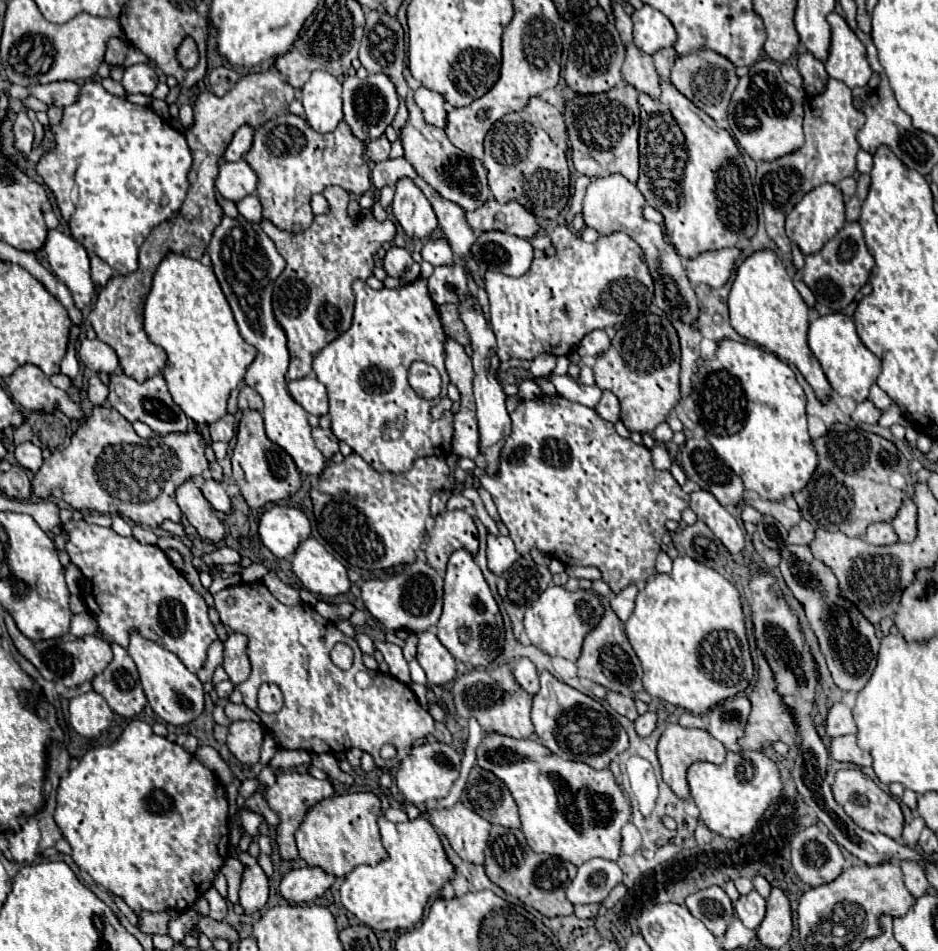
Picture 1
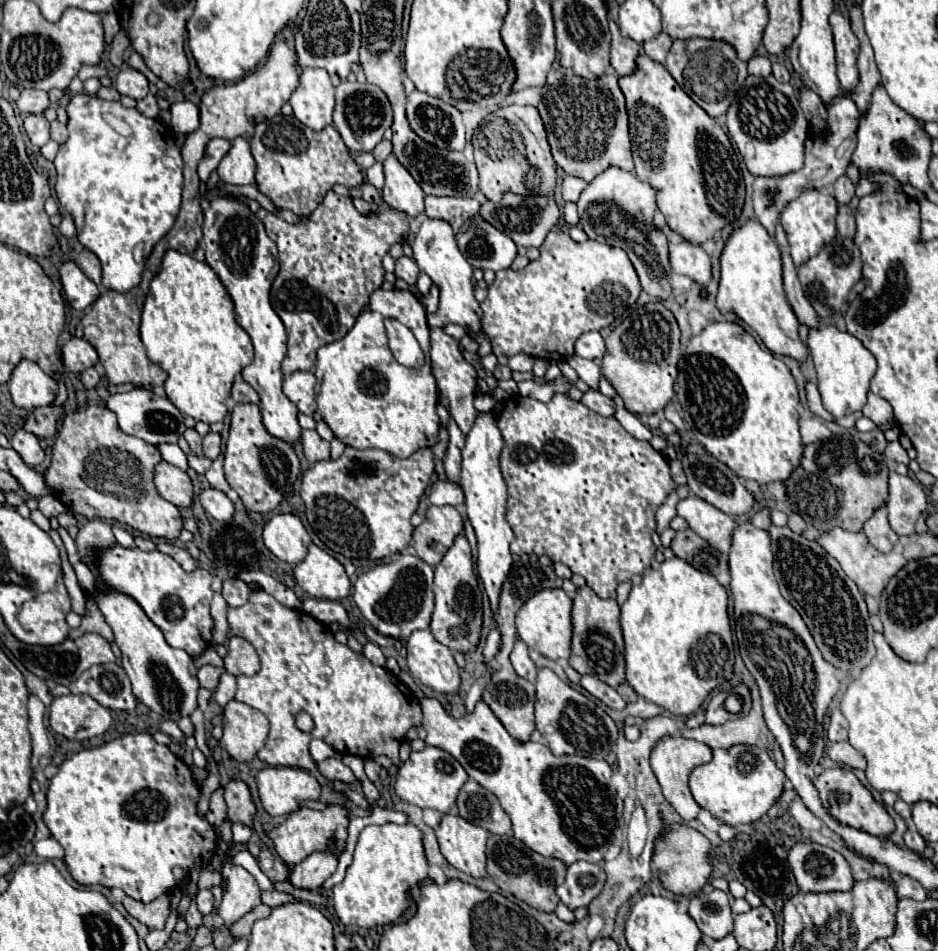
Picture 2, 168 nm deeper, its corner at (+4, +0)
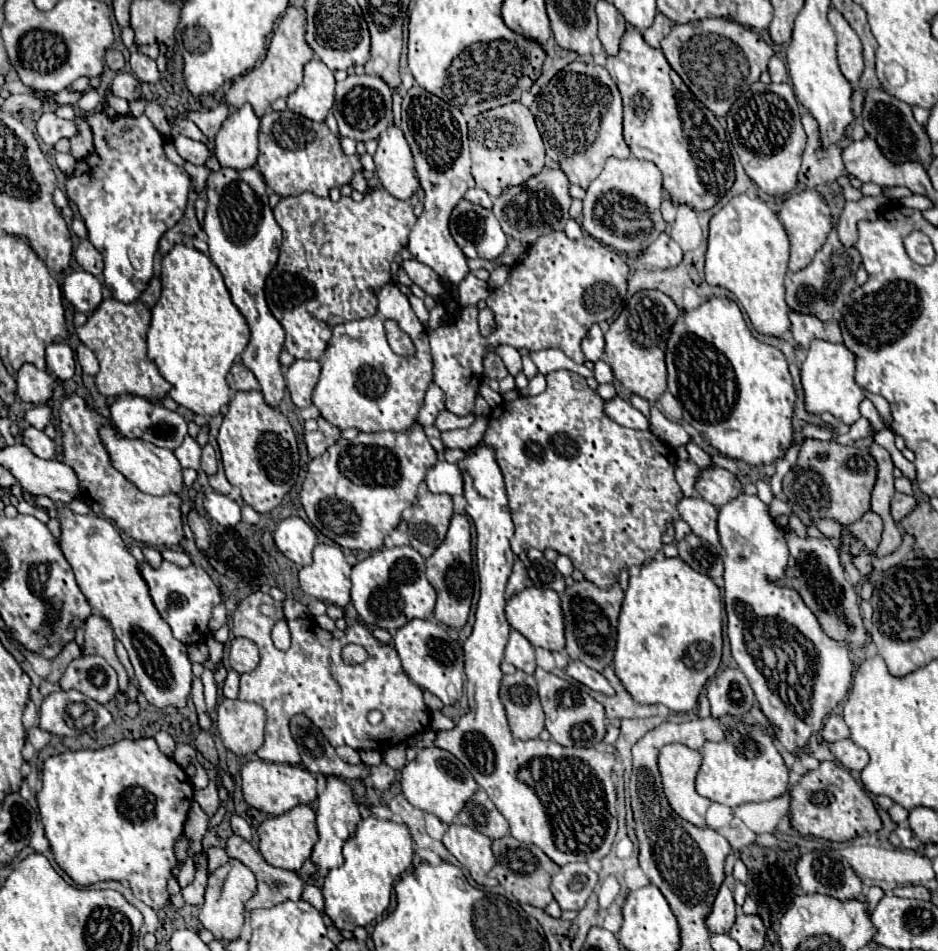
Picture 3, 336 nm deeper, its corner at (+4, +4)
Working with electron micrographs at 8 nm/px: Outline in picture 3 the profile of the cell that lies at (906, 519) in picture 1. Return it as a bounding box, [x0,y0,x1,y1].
[891,492,917,522]

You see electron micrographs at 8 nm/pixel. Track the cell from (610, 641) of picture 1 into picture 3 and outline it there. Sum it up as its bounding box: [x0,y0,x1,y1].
[561,580,623,672]

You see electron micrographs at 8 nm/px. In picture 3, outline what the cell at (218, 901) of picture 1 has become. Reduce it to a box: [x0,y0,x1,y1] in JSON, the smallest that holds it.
[181,860,207,906]

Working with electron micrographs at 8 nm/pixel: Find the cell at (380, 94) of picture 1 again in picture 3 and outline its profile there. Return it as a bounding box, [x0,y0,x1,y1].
[333,76,391,142]

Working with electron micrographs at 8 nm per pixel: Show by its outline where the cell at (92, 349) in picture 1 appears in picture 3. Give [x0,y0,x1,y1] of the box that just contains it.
[47,342,75,380]

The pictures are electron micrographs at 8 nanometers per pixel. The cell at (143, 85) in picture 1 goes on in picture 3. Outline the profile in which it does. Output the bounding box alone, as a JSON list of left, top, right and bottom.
[111,72,141,100]

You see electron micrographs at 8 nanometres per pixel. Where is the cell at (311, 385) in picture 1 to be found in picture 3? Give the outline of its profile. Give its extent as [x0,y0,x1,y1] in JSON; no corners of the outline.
[285,360,319,408]

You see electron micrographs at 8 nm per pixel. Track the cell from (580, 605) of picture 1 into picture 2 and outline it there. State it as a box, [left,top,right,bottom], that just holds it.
[515,590,571,660]

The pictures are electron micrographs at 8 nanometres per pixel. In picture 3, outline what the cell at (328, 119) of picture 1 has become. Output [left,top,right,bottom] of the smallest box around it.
[287,58,335,122]

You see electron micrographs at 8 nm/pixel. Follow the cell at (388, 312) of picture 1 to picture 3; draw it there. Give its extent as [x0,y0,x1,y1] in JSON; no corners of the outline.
[313,284,433,432]

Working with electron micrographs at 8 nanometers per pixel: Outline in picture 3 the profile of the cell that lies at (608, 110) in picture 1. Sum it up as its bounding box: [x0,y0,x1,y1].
[531,60,631,188]

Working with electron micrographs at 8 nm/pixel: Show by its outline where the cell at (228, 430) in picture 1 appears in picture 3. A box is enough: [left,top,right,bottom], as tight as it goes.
[201,444,217,474]

